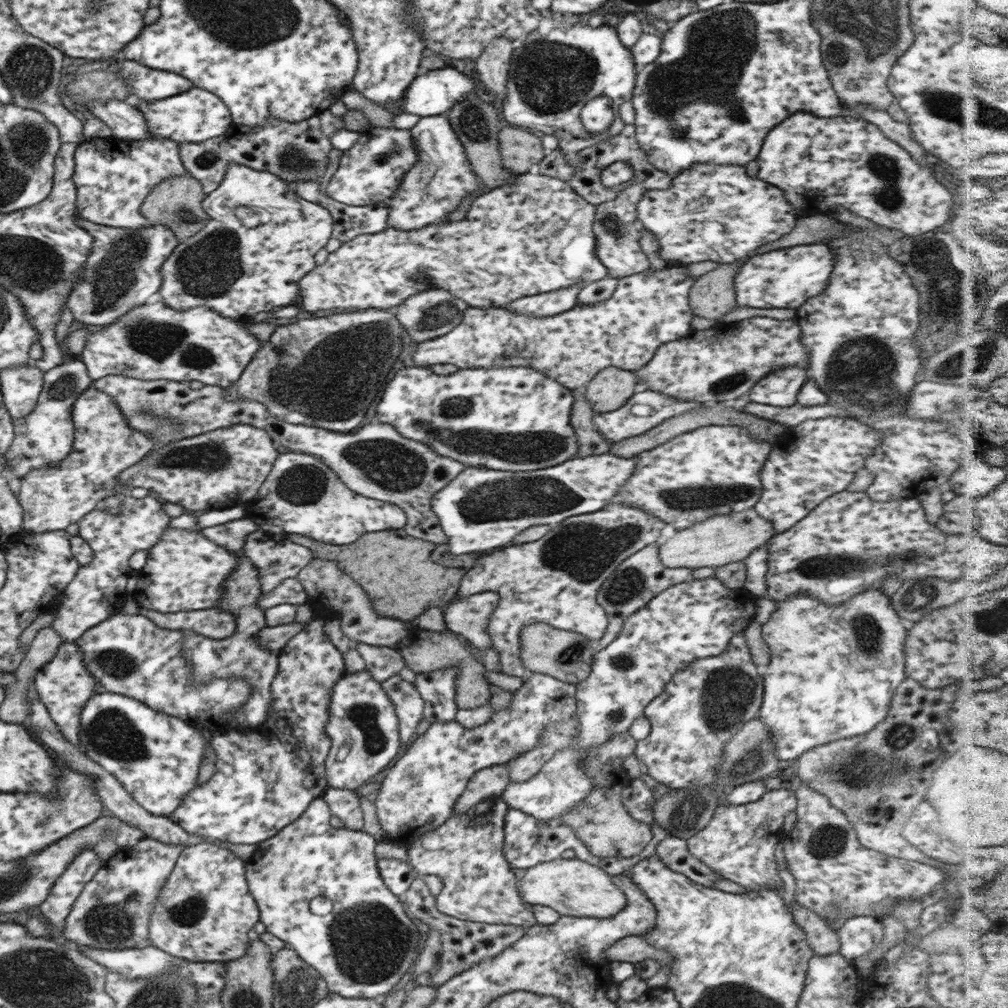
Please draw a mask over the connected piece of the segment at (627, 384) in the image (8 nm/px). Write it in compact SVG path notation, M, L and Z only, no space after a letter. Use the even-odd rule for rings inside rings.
M617 367L598 370L585 384L585 395L595 414L615 410L635 391L637 384L634 373Z

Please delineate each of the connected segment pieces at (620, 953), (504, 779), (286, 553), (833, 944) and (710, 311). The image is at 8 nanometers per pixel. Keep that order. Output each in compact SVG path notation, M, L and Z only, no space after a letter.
M626 936L604 948L603 957L609 962L639 962L640 960L653 959L659 964L657 974L646 980L647 988L661 987L665 984L670 973L672 958L662 949L655 948L639 936Z
M493 765L477 770L457 797L452 808L452 815L465 814L476 802L486 797L500 795L509 783L507 765Z
M255 529L253 532L247 533L240 549L257 569L260 579L260 592L263 594L271 592L281 584L282 580L295 577L312 559L311 551L308 548L294 542L287 542L283 538L283 534L273 534L261 529Z
M795 902L792 904L795 915L792 920L802 928L804 940L815 955L830 955L838 952L838 936L833 928L827 927L822 918Z
M743 261L718 265L693 281L688 294L688 304L693 316L712 318L735 308L734 276Z

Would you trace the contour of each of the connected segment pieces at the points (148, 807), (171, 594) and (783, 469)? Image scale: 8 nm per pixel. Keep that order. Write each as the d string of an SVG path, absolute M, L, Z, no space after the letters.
M95 693L81 710L78 739L82 753L113 776L149 814L167 817L185 793L198 786L204 738L191 724L149 709L122 694Z
M166 529L158 541L144 553L143 565L135 572L138 577L132 596L136 606L157 612L205 610L215 607L222 583L234 571L236 554L217 546L200 532L189 529Z
M847 416L807 419L777 436L760 470L761 494L752 509L774 528L774 534L800 521L824 498L845 490L857 469L879 445L878 430Z

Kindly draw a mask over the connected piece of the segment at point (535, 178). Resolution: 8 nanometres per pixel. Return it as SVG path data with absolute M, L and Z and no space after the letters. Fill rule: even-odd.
M534 170L515 177L503 187L489 189L485 194L477 196L467 209L465 218L459 222L437 223L428 225L419 230L397 231L393 228L385 228L376 234L361 234L352 238L350 242L341 243L333 252L328 253L326 261L322 265L315 265L309 273L304 274L298 282L299 296L297 301L301 303L305 312L317 312L317 310L331 310L331 308L356 308L365 310L369 308L386 309L397 306L407 300L413 294L421 291L437 289L445 290L454 298L465 302L469 308L489 309L502 308L509 302L517 301L517 298L531 297L537 294L552 292L561 288L567 288L573 284L585 284L601 280L608 276L607 269L599 262L595 254L595 238L592 232L593 213L595 207L577 196L567 182L561 182L555 178L539 175Z

